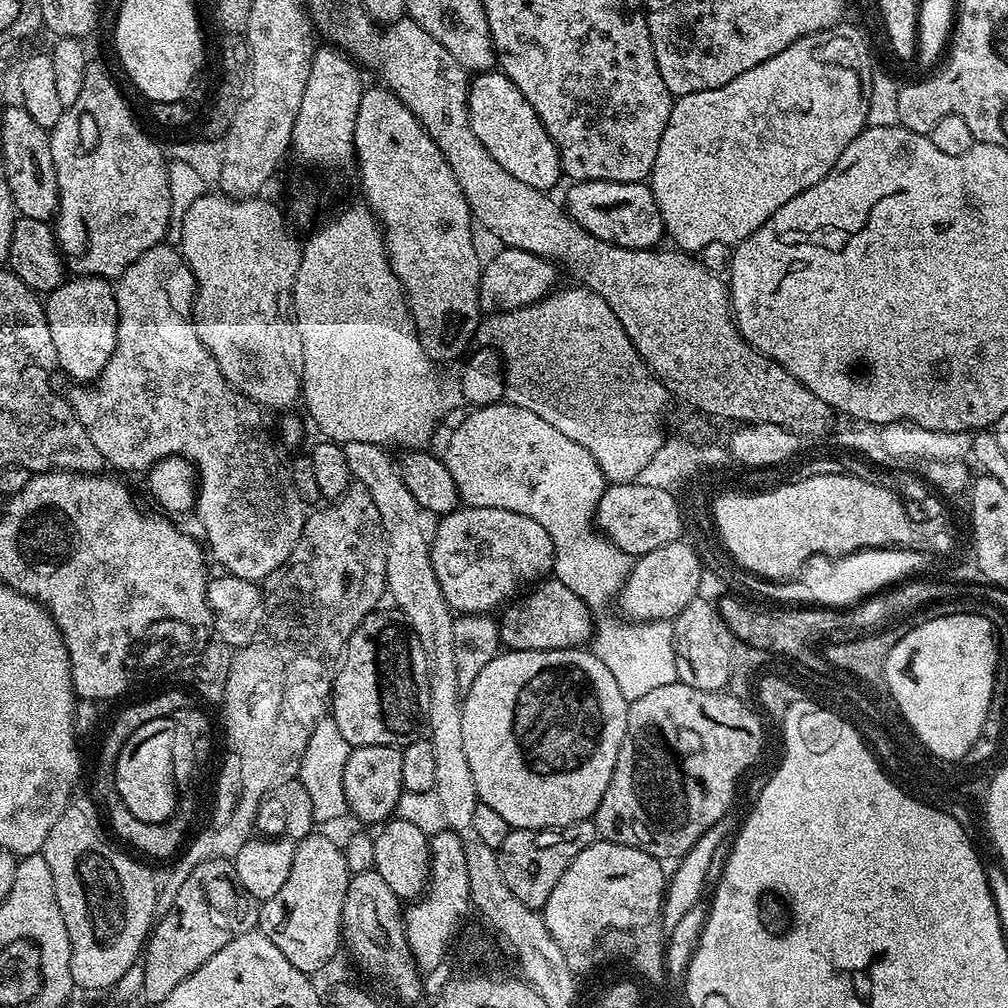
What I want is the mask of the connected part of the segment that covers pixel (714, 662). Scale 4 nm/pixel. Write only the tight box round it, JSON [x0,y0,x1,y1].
[671,598,734,692]

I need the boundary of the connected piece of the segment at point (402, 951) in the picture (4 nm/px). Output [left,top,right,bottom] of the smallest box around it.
[340,871,421,1000]

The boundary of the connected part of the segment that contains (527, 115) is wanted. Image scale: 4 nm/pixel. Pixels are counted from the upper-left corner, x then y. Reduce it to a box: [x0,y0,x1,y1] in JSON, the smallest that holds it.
[468,70,562,190]

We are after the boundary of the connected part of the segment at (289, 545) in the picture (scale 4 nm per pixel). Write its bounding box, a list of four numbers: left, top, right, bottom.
[66,242,306,582]

